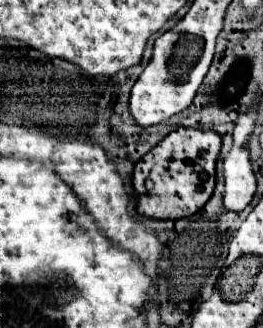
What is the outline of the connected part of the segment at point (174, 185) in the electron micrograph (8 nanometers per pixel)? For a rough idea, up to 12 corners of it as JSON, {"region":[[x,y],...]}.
{"region":[[179,128],[135,166],[137,212],[197,214],[219,134]]}

